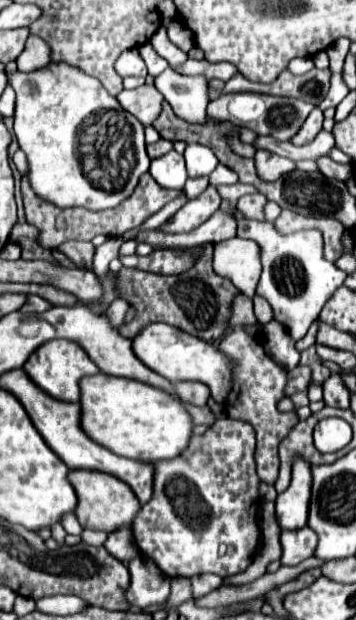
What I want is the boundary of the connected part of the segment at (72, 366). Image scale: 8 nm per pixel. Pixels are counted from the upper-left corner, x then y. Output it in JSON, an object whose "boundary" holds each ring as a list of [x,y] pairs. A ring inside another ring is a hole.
{"boundary":[[[47,342],[47,346],[41,346],[35,354],[31,354],[29,362],[23,366],[27,376],[49,396],[61,400],[61,402],[79,402],[81,388],[79,382],[85,376],[99,374],[99,368],[91,358],[87,358],[85,350],[79,350],[73,342]]]}

